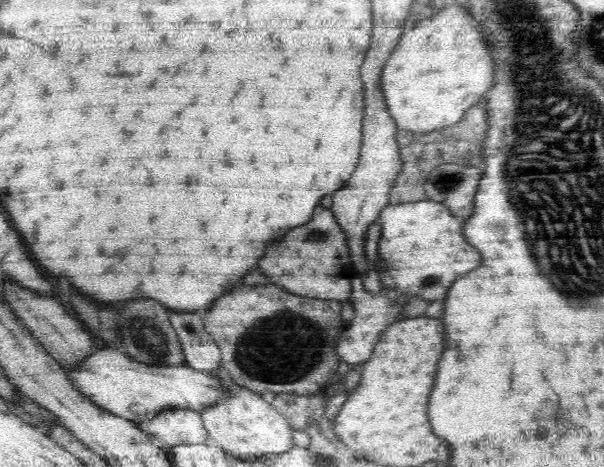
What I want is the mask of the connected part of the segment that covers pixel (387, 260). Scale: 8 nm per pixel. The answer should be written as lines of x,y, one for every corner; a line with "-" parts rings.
421,198
415,204
403,203
398,205
387,205
378,214
378,226
381,227
381,234
378,241
378,258
382,260
378,268
378,275
381,285
389,290
402,292
406,296
415,296
421,300
437,302
443,300
447,294
447,288
463,276
465,272
479,266
479,252
465,244
465,238
461,234
463,218
455,218
449,214
446,206
439,202

